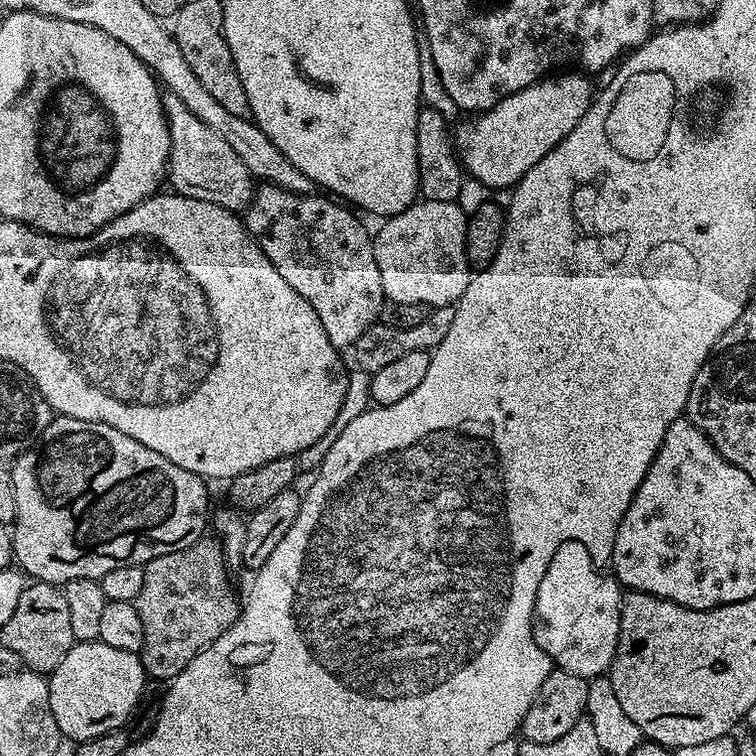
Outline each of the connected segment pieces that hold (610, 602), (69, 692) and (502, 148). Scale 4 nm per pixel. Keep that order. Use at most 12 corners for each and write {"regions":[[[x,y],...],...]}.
{"regions":[[[567,540],[538,582],[532,637],[559,671],[611,668],[622,588]],[[73,644],[47,681],[61,737],[129,723],[146,673],[137,653]],[[552,74],[465,119],[463,171],[511,189],[582,122],[591,80]]]}

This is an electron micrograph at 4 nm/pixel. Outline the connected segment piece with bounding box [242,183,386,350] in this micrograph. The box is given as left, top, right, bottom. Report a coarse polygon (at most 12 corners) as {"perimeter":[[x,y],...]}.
{"perimeter":[[266,183],[242,216],[341,350],[386,299],[351,207]]}

